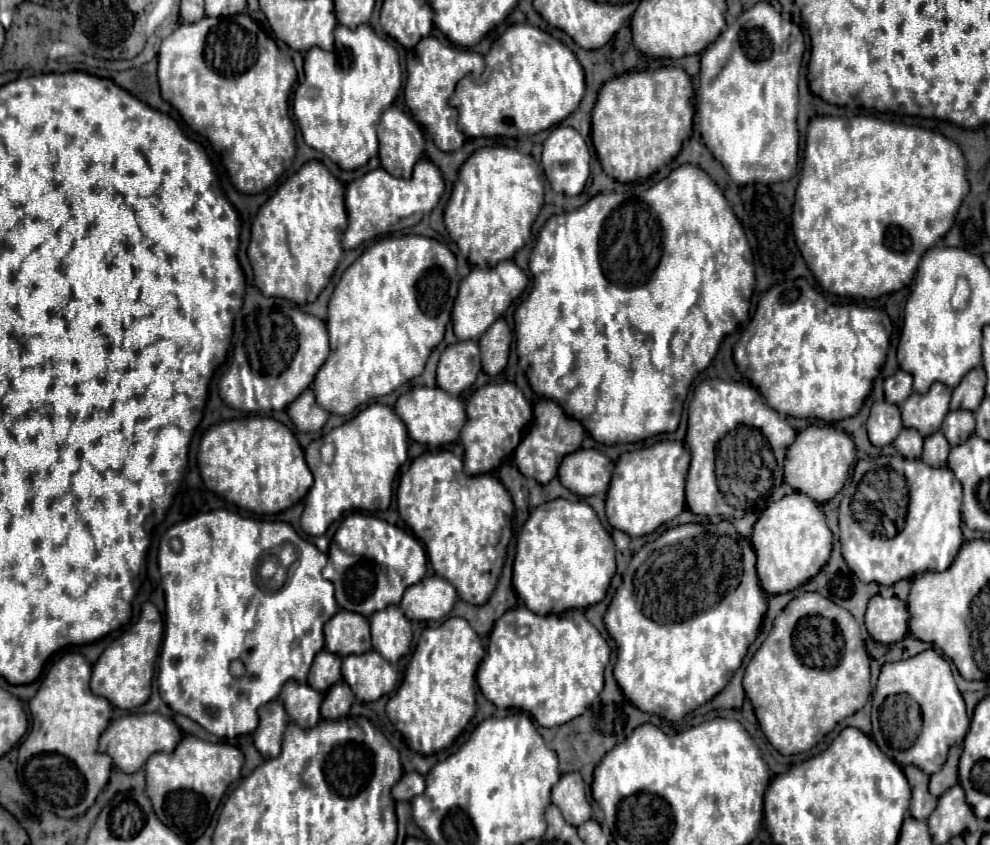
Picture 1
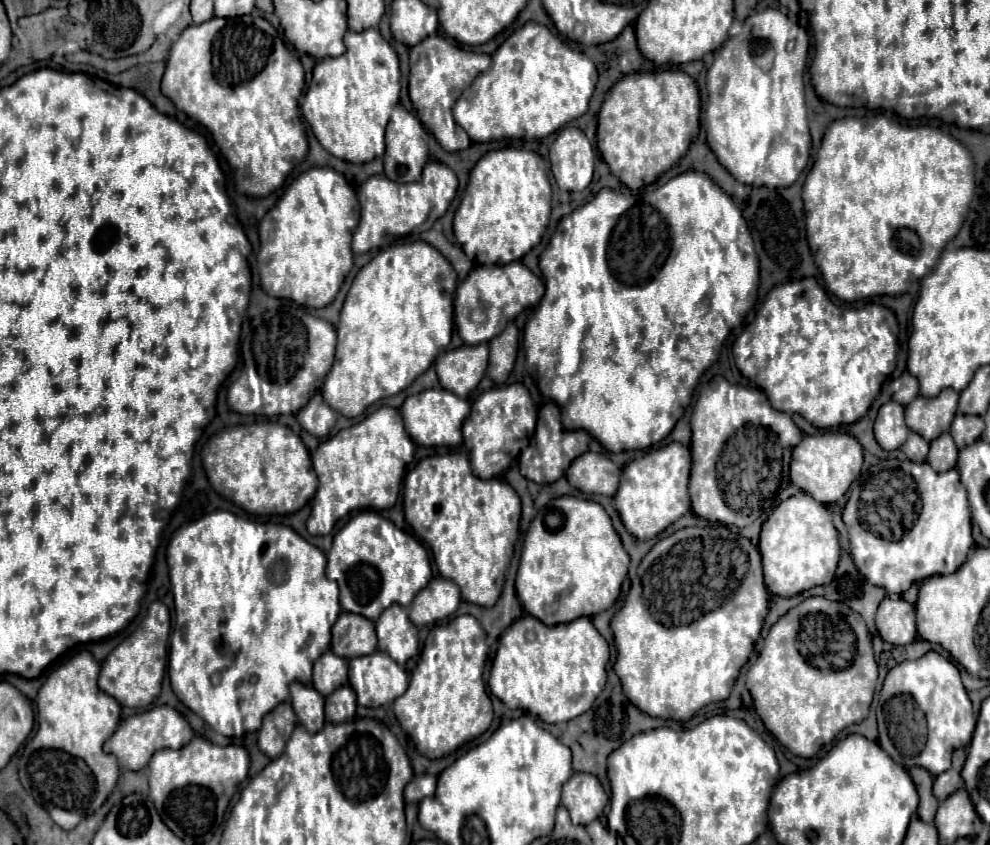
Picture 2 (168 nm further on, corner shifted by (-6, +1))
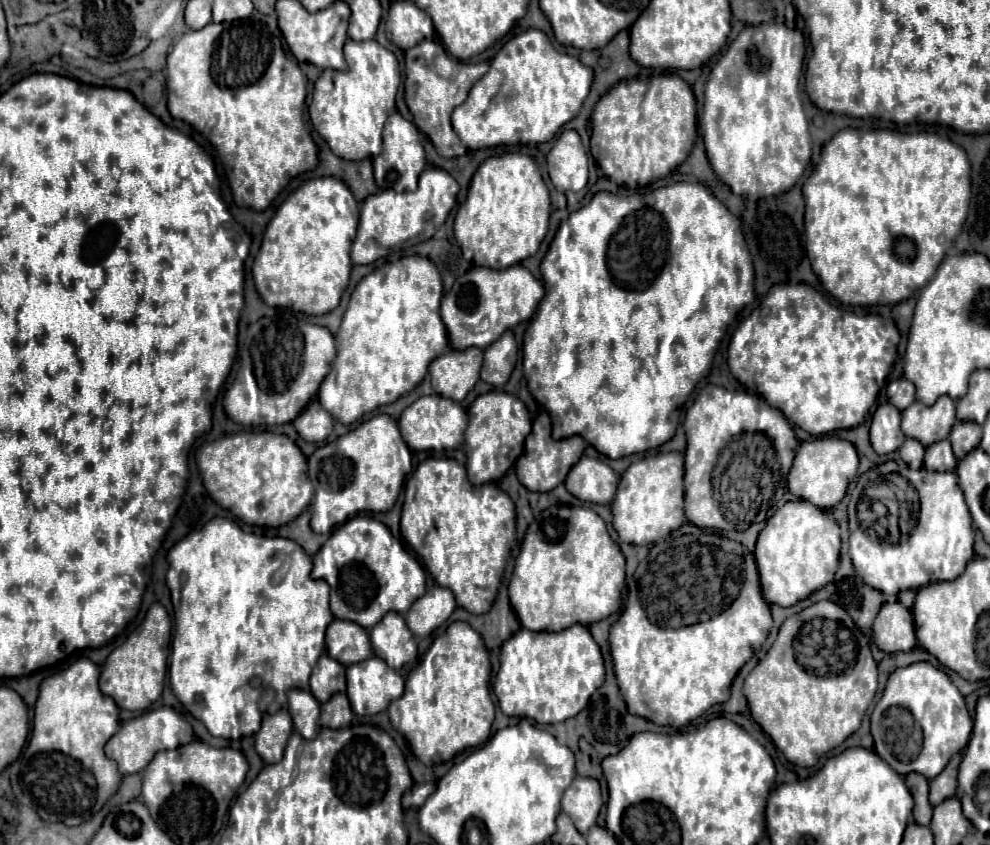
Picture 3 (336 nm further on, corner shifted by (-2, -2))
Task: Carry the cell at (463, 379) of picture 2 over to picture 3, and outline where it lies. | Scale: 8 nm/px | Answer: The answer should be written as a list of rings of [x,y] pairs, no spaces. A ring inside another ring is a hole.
[[[469,348],[461,352],[451,350],[447,354],[441,354],[429,366],[433,390],[443,398],[453,398],[455,402],[461,402],[477,384],[481,364],[481,348]]]

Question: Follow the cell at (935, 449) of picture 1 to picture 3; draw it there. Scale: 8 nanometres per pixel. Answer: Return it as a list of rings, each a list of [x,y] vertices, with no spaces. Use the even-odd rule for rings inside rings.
[[[947,440],[935,442],[933,446],[927,448],[927,452],[925,452],[925,468],[927,470],[947,472],[947,470],[955,470],[955,466],[957,466],[957,458]]]

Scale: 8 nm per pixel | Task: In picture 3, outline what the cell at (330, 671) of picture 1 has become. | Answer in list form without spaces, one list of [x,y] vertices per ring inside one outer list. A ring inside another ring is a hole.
[[[323,654],[311,672],[311,692],[319,702],[327,702],[333,694],[345,692],[345,666]]]

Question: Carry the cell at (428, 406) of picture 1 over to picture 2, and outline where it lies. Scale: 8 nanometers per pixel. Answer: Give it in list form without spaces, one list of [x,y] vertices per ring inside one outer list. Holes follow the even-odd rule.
[[[427,389],[417,395],[411,395],[405,399],[401,407],[401,415],[405,421],[405,429],[409,437],[425,447],[437,447],[437,445],[459,445],[463,441],[463,423],[469,417],[469,401],[461,399],[459,395],[445,391],[445,389]]]

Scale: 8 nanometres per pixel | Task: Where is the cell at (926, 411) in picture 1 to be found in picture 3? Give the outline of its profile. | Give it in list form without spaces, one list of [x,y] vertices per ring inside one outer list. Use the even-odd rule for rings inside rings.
[[[941,396],[933,406],[913,402],[903,410],[903,432],[907,438],[917,438],[923,446],[945,440],[955,424],[955,402],[949,396]]]

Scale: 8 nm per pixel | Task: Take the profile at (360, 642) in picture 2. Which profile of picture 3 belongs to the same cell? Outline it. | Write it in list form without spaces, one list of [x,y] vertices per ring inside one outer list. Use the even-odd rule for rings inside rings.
[[[333,620],[327,626],[325,642],[329,656],[341,664],[361,662],[373,654],[367,630],[357,626],[355,622]]]

